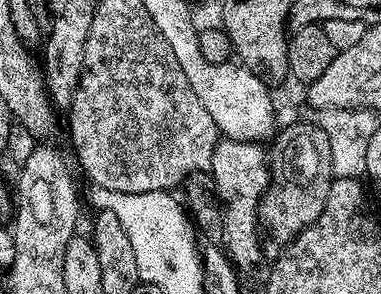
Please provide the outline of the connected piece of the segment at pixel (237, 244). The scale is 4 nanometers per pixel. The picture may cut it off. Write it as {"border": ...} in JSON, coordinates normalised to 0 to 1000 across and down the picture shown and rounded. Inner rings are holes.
{"border":[[[583,466],[562,503],[546,585],[562,609],[564,650],[572,656],[575,690],[583,704],[585,806],[577,833],[622,925],[643,935],[643,929],[661,925],[685,895],[688,874],[693,878],[693,820],[682,803],[677,759],[677,697],[709,619],[709,537],[701,510],[680,483],[622,480],[606,466]]]}

